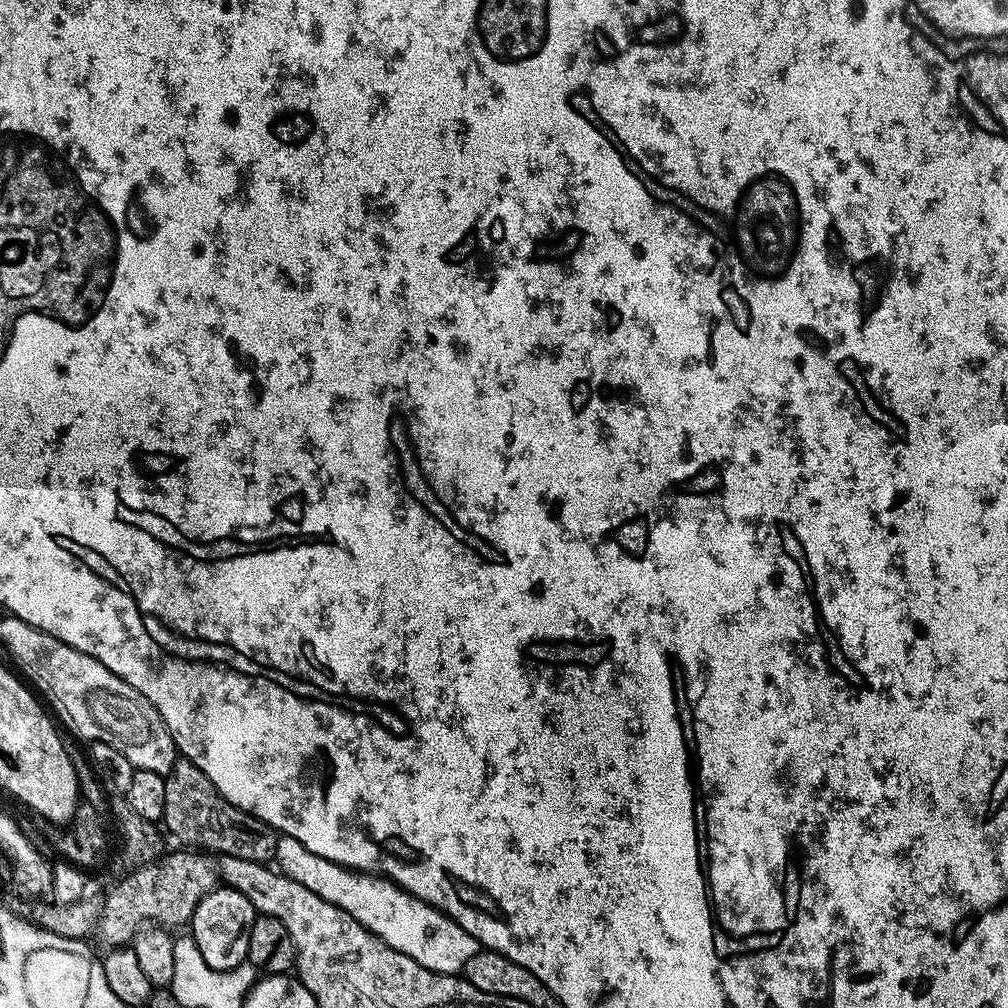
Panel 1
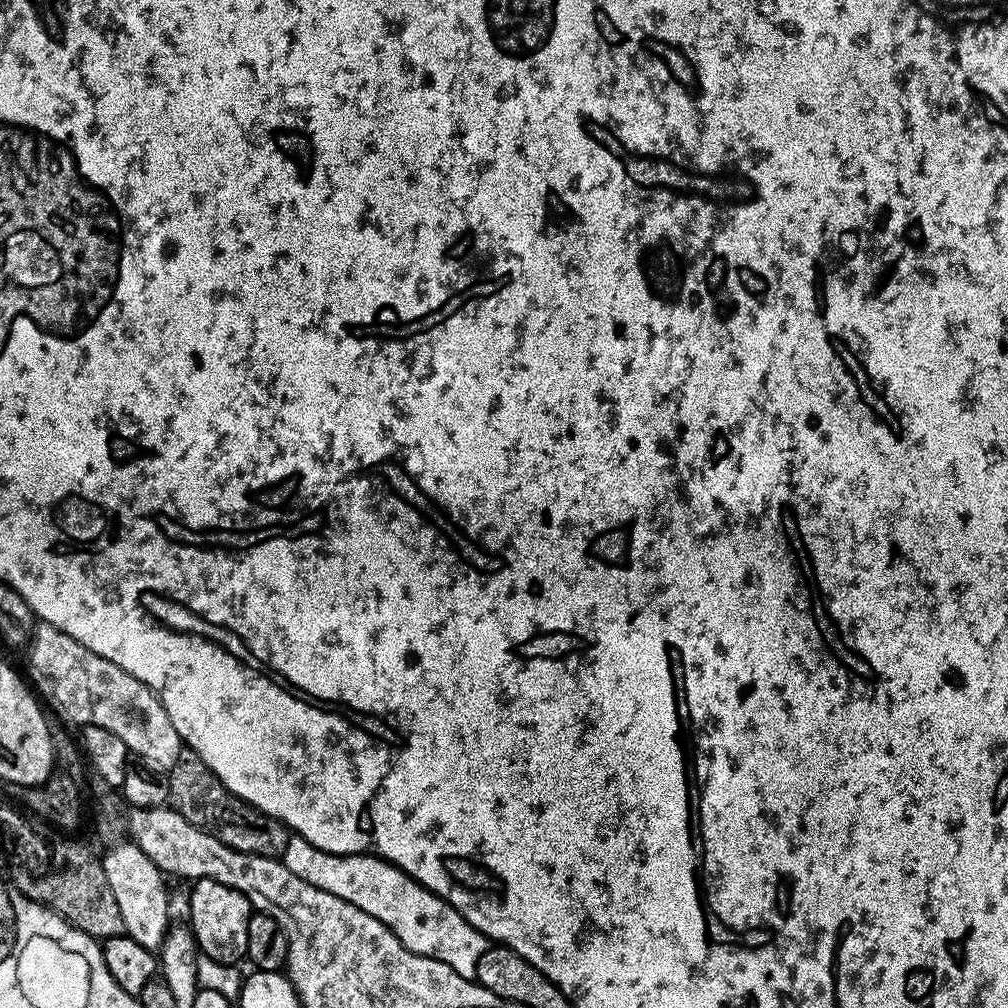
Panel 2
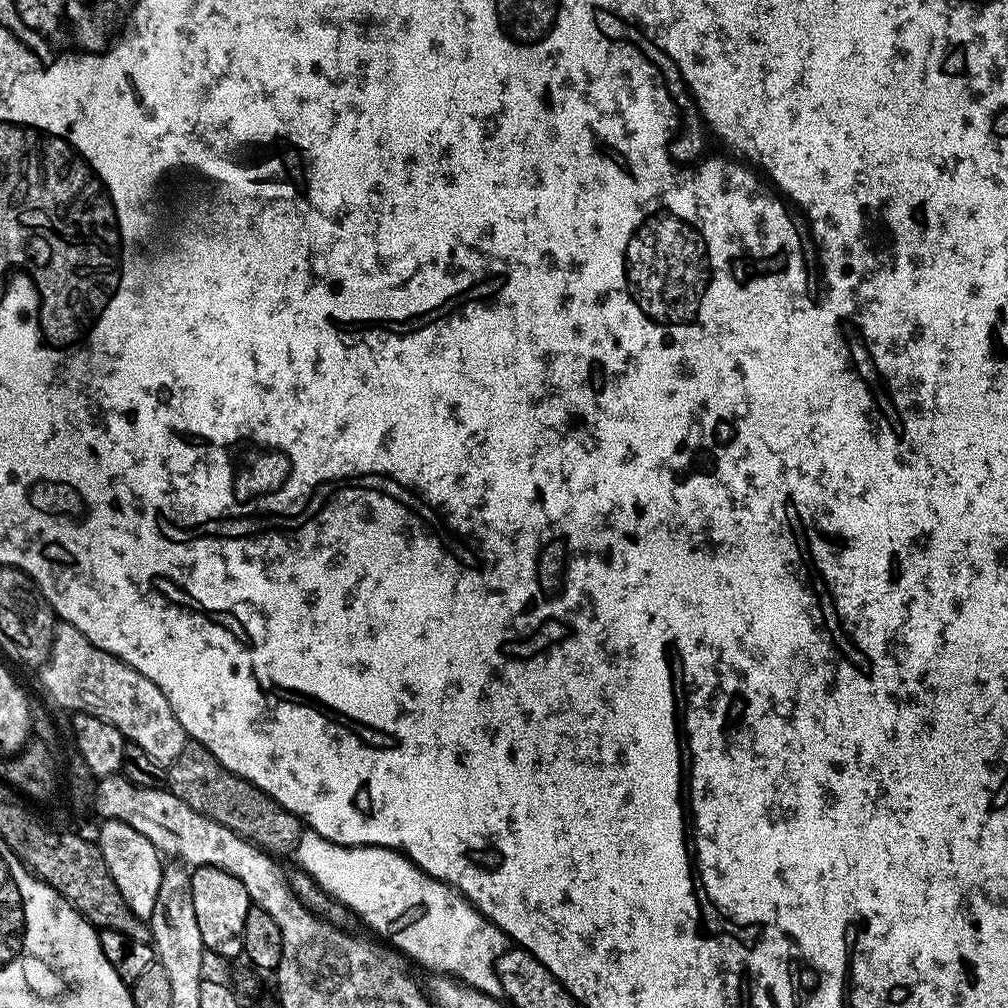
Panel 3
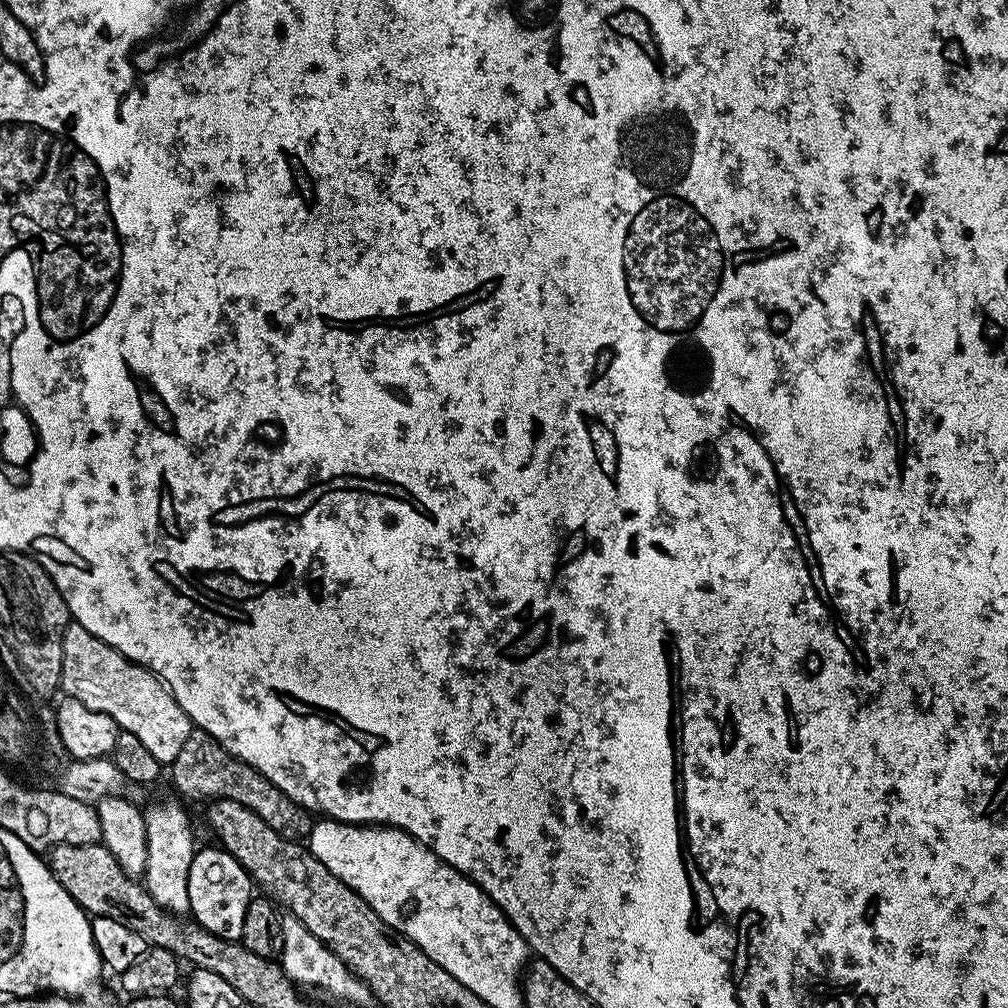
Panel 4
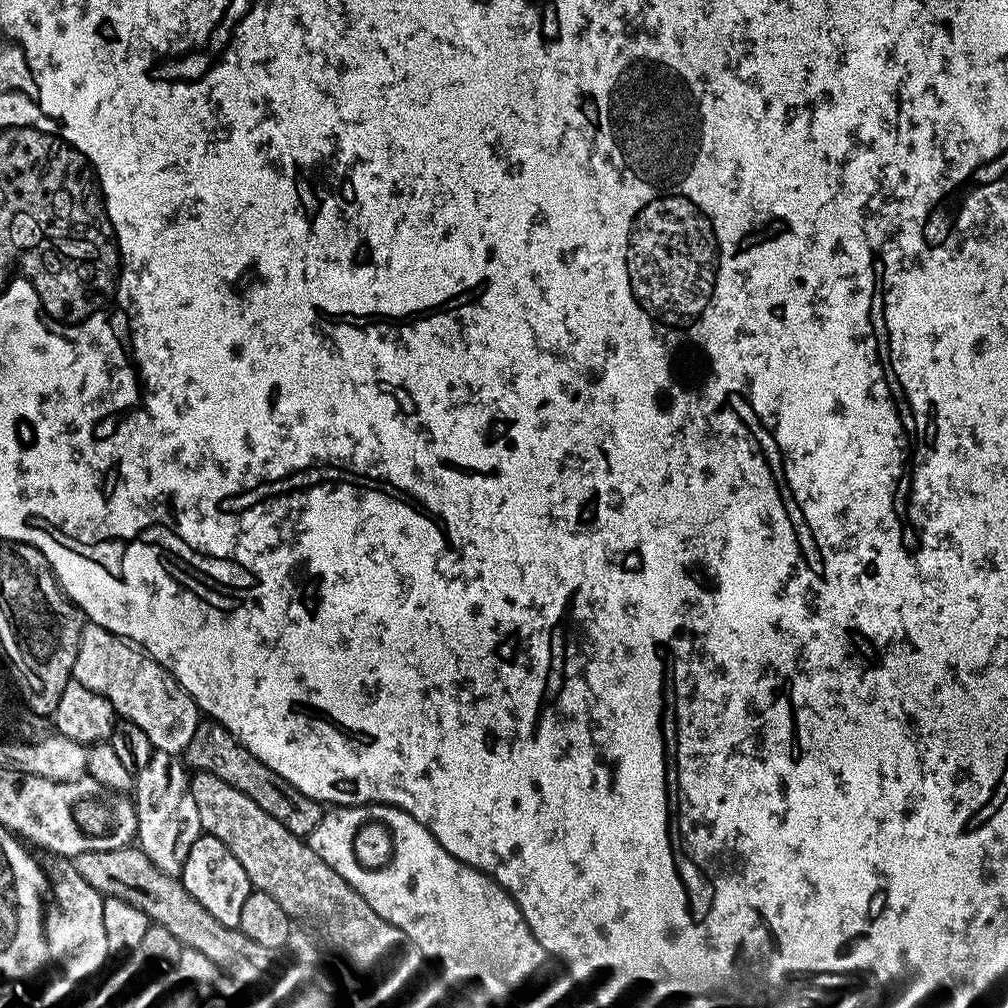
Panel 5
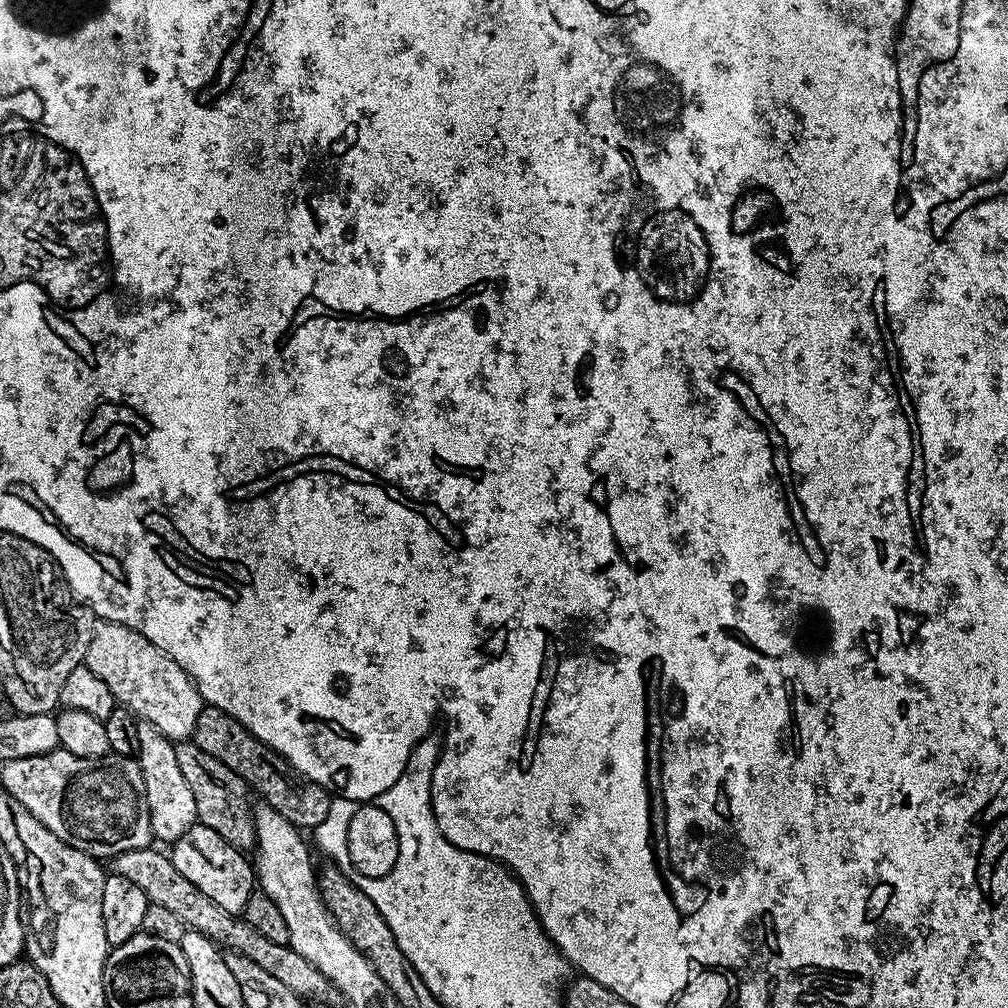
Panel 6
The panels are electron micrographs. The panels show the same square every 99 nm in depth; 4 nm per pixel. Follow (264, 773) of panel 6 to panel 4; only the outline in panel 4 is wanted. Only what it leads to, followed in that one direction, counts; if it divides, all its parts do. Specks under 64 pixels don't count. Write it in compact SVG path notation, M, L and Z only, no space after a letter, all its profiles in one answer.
M193 727L190 738L186 738L182 751L178 753L178 758L174 758L170 772L172 772L173 786L181 792L179 795L185 801L233 800L240 802L242 806L246 806L246 810L254 810L254 814L258 814L258 818L262 818L262 822L266 822L270 830L274 830L287 840L300 842L312 833L313 813L303 808L298 802L294 802L294 798L282 794L282 790L278 790L278 786L270 782L270 778L258 774L254 766L230 755L213 736L206 734L201 728Z

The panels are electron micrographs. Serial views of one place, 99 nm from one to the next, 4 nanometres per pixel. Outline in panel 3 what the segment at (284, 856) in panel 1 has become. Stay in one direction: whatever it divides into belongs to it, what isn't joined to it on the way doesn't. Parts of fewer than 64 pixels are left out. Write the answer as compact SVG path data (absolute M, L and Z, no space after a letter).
M305 830L294 860L322 891L344 905L351 915L353 912L361 916L377 937L385 936L380 938L409 961L417 960L424 968L432 964L433 970L440 972L436 974L455 978L488 996L504 996L496 963L510 947L508 936L477 912L452 885L435 880L404 853L395 848L335 844L322 838L322 834Z

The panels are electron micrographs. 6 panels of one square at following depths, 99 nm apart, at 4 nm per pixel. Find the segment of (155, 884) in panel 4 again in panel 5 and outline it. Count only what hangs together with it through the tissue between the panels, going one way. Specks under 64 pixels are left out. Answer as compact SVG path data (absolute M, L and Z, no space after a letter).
M153 751L150 762L135 773L134 803L138 846L162 874L179 877L190 846L202 834L198 806L194 806L190 787L190 772L183 759L170 752Z

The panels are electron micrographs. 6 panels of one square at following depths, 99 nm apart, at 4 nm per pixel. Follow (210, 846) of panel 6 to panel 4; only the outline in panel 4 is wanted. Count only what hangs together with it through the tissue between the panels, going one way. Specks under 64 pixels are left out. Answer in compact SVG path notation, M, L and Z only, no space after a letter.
M219 846L201 847L190 862L190 906L191 919L223 940L239 941L242 921L246 918L246 906L254 899L254 881L230 853Z

